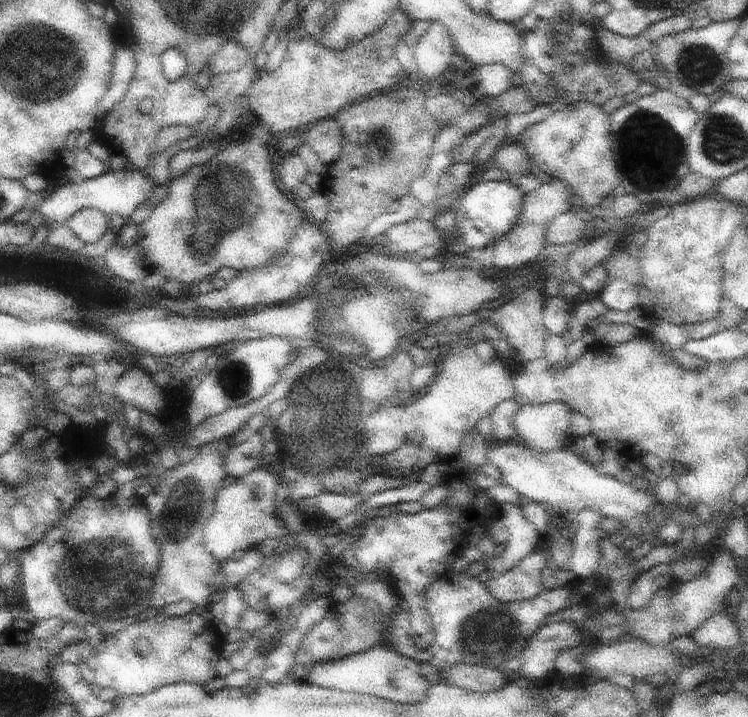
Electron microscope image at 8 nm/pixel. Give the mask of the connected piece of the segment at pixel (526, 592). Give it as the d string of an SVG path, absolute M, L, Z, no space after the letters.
M535 550L529 556L525 556L513 570L489 580L487 588L495 598L499 598L499 602L505 604L537 598L545 588L543 568L545 568L545 554Z

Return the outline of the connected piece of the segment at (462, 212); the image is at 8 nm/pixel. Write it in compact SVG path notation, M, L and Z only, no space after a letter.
M479 182L471 186L453 208L457 238L463 238L469 248L483 248L487 244L495 244L519 220L519 214L523 210L523 198L525 194L519 192L519 188L511 182Z

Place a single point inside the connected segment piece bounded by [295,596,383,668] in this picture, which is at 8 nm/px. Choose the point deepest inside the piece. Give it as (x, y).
(353, 627)

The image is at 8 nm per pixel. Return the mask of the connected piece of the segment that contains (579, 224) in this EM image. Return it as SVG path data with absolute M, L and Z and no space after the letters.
M567 212L567 214L559 214L557 218L551 220L545 240L547 244L553 246L561 246L561 244L573 244L579 242L585 234L585 222L575 216L575 212Z

